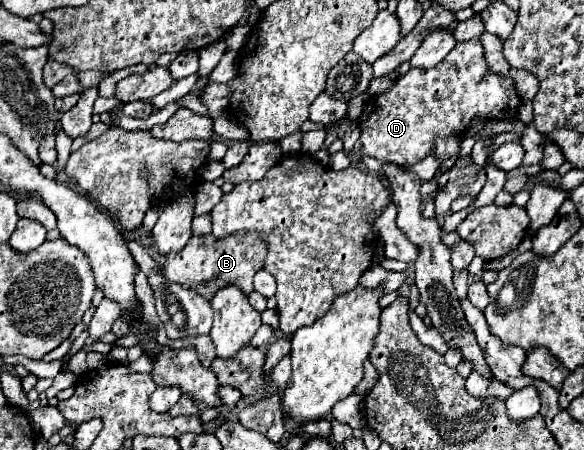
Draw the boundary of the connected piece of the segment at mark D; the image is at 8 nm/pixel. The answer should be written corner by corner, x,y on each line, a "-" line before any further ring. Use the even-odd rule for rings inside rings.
481,40
457,42
449,56
435,68
411,68
389,90
373,98
369,96
359,118
361,138
355,144
355,154
411,166
433,154
433,142
437,138
459,136
481,120
515,120
519,104
521,98
513,78
489,70

